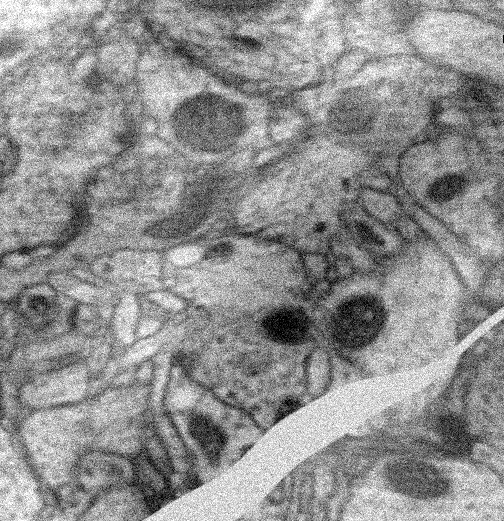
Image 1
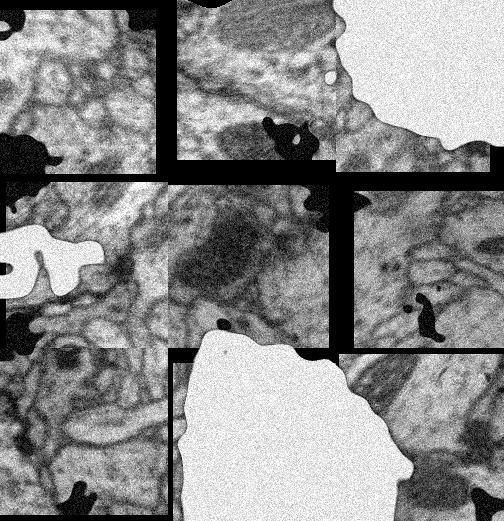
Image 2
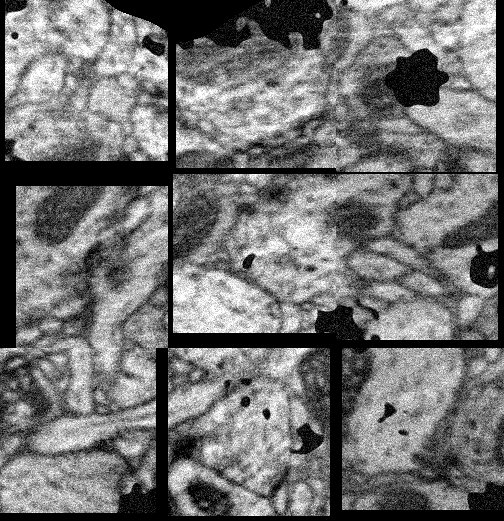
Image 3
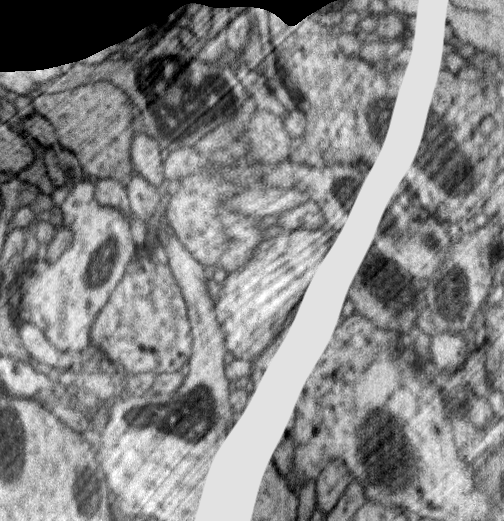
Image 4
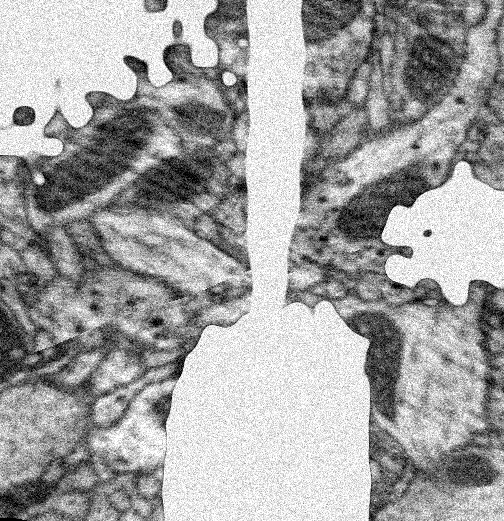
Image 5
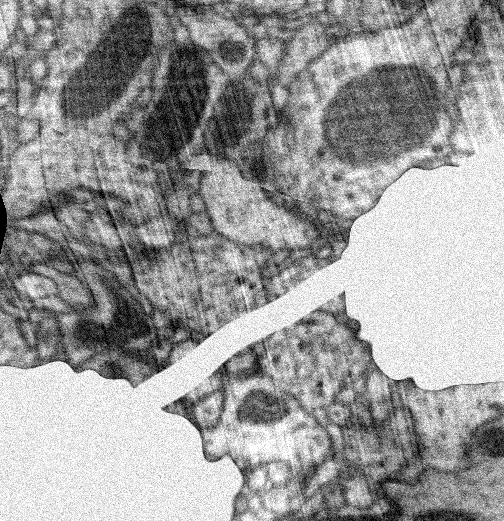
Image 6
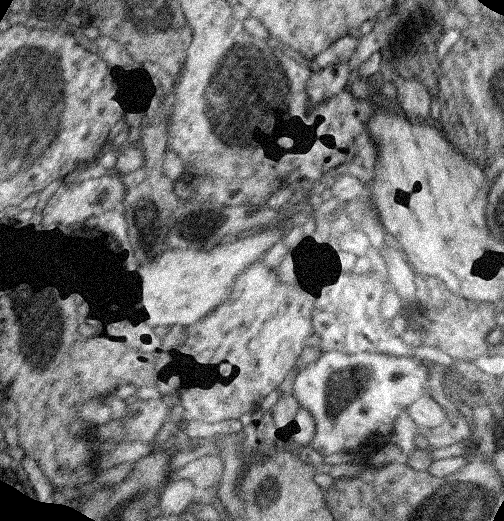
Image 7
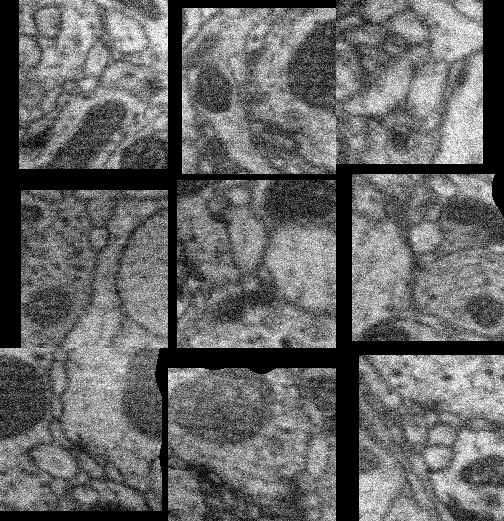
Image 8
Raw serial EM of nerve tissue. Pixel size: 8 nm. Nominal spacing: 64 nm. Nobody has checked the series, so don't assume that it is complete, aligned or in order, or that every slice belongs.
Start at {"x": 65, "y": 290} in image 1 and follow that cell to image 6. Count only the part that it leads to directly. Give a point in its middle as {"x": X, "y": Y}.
{"x": 105, "y": 231}

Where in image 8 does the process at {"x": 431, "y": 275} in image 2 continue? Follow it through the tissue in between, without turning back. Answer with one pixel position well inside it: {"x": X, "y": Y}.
{"x": 53, "y": 459}

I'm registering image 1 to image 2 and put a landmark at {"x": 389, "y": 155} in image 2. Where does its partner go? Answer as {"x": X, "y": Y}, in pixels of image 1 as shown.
{"x": 382, "y": 101}

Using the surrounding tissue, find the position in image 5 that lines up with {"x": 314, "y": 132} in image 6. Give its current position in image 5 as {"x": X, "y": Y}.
{"x": 324, "y": 217}

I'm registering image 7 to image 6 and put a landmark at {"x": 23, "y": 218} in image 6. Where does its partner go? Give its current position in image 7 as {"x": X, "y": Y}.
{"x": 92, "y": 476}

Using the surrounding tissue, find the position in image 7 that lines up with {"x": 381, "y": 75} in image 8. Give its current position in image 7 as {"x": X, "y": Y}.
{"x": 370, "y": 285}

